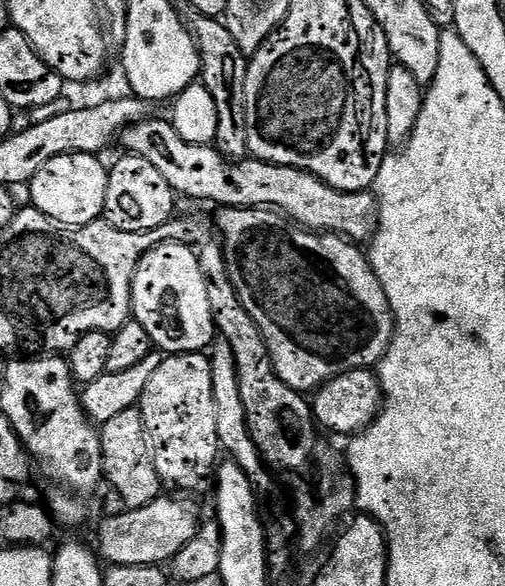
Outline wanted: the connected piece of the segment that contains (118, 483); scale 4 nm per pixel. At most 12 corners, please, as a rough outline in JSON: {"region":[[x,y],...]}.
{"region":[[141,408],[100,427],[105,484],[126,509],[163,492]]}

